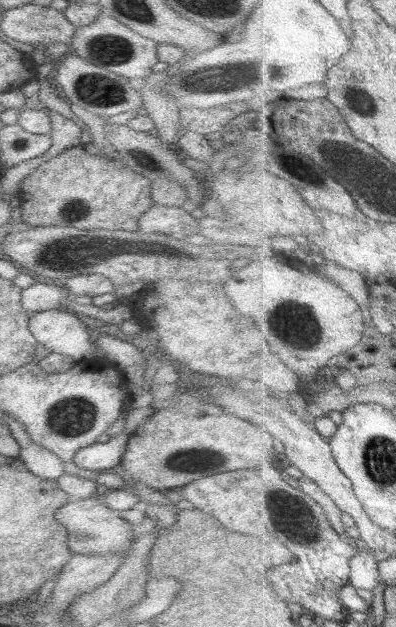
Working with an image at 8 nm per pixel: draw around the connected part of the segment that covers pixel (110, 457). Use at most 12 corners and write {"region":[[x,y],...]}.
{"region":[[129,434],[79,448],[72,463],[86,470],[115,471]]}

